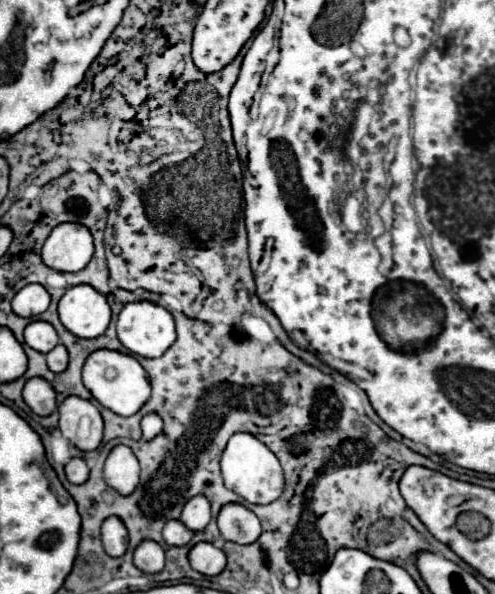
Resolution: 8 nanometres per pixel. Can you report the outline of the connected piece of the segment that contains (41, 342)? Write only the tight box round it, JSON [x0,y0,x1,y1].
[25,320,59,354]

